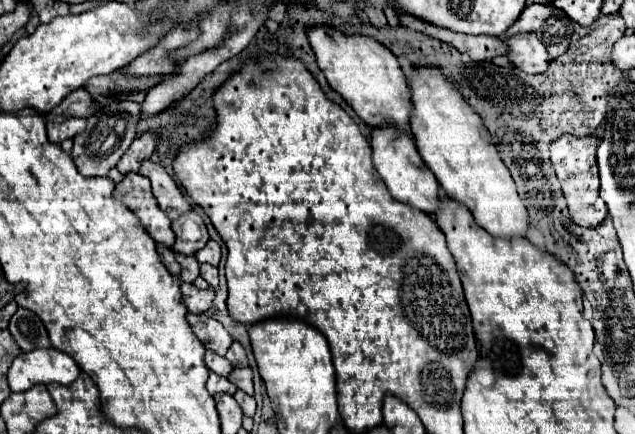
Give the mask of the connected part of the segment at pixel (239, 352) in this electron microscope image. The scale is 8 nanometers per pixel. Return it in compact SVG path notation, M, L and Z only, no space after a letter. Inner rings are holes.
M237 341L229 347L229 351L227 351L225 359L227 359L233 367L247 367L247 355L245 355L243 347L241 347Z

